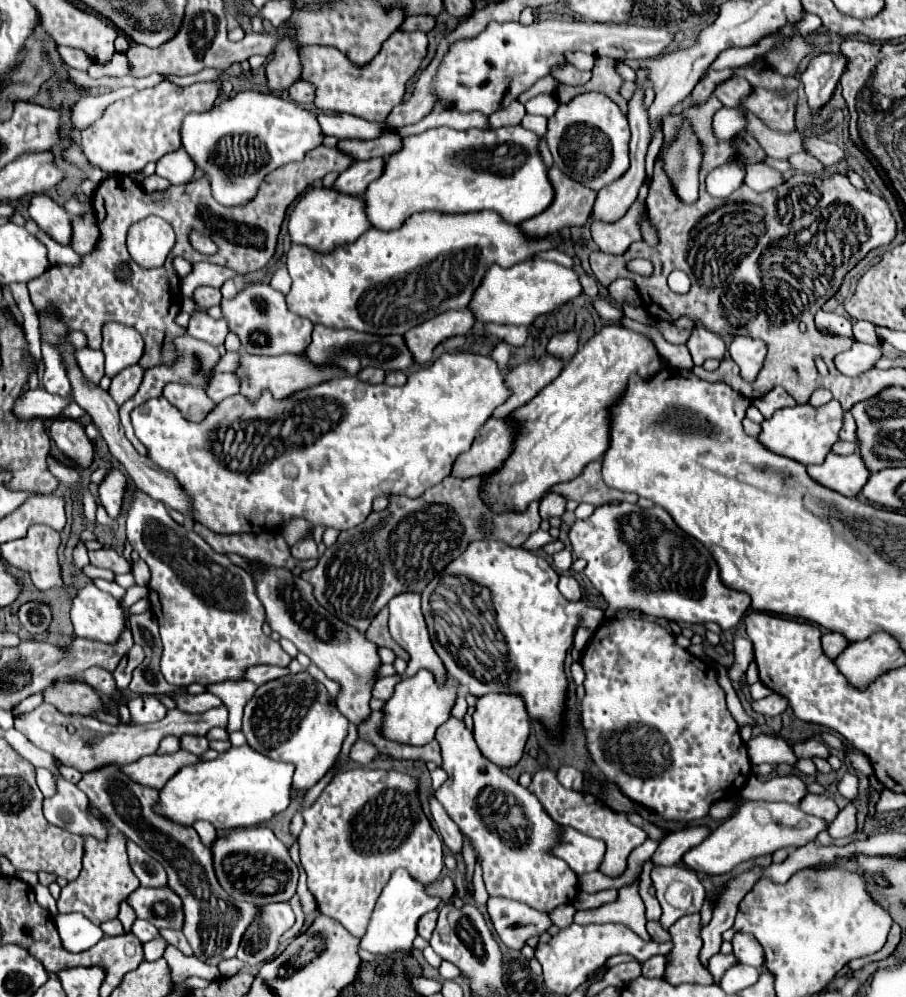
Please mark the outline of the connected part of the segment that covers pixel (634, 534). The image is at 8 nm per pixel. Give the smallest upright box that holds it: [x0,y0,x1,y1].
[569,503,751,631]

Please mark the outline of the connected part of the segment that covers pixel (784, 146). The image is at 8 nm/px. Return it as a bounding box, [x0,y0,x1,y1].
[745,111,803,159]

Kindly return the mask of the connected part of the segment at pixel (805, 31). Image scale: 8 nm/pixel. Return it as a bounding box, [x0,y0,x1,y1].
[795,15,821,37]

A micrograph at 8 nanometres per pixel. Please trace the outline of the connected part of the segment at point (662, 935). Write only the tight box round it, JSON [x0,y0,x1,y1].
[646,921,671,942]

